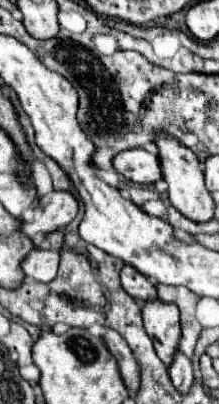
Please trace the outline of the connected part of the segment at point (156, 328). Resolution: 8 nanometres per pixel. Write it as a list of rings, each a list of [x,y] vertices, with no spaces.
[[[159,299],[147,301],[143,307],[143,321],[159,359],[171,367],[181,339],[179,309],[173,303],[163,303]]]

